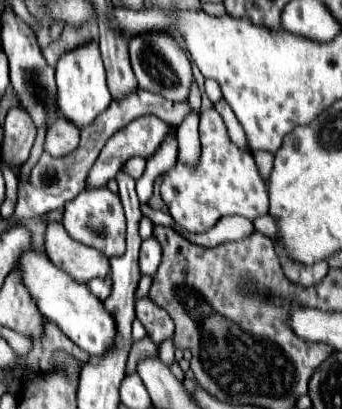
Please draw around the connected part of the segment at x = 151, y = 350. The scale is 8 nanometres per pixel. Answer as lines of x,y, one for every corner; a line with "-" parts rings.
147,335
140,341
134,342
126,364
126,373
134,373
138,362
146,357
158,357
158,349

